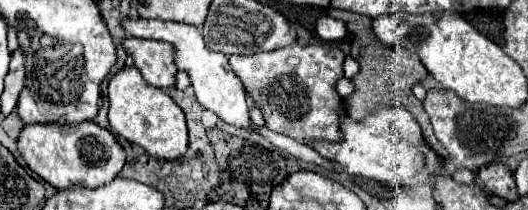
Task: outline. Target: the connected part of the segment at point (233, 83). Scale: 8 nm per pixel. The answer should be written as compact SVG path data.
M125 18L121 20L121 28L135 38L151 38L151 40L163 40L171 42L175 46L177 54L177 68L187 70L191 78L191 86L195 88L195 96L199 104L207 110L213 110L219 114L221 120L227 124L245 128L245 130L255 130L255 124L249 118L249 106L247 106L247 96L241 80L235 76L235 72L229 72L229 58L221 52L211 52L203 44L201 30L191 24L179 24L179 22L163 22L163 20L145 20L145 18Z

